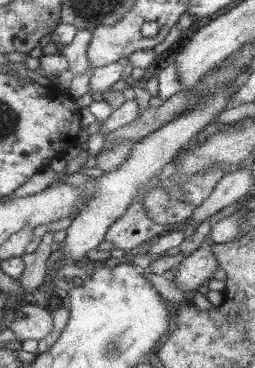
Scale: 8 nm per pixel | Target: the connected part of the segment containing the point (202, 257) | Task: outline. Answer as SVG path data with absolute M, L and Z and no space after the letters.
M209 234L199 249L179 263L174 282L182 293L213 282L213 273L219 267L219 262L211 251L214 243Z

